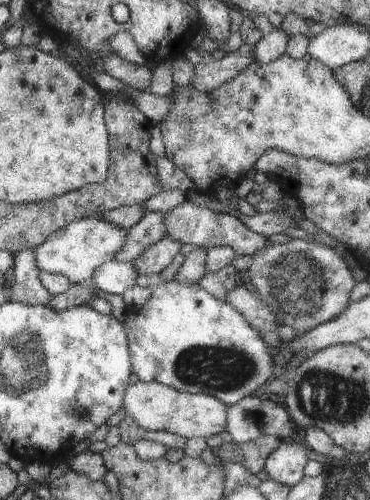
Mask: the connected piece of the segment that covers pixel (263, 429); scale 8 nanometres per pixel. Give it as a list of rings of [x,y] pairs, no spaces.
[[[245,396],[237,403],[226,405],[224,429],[237,443],[251,441],[260,435],[272,435],[280,440],[297,438],[286,411],[266,396]]]

